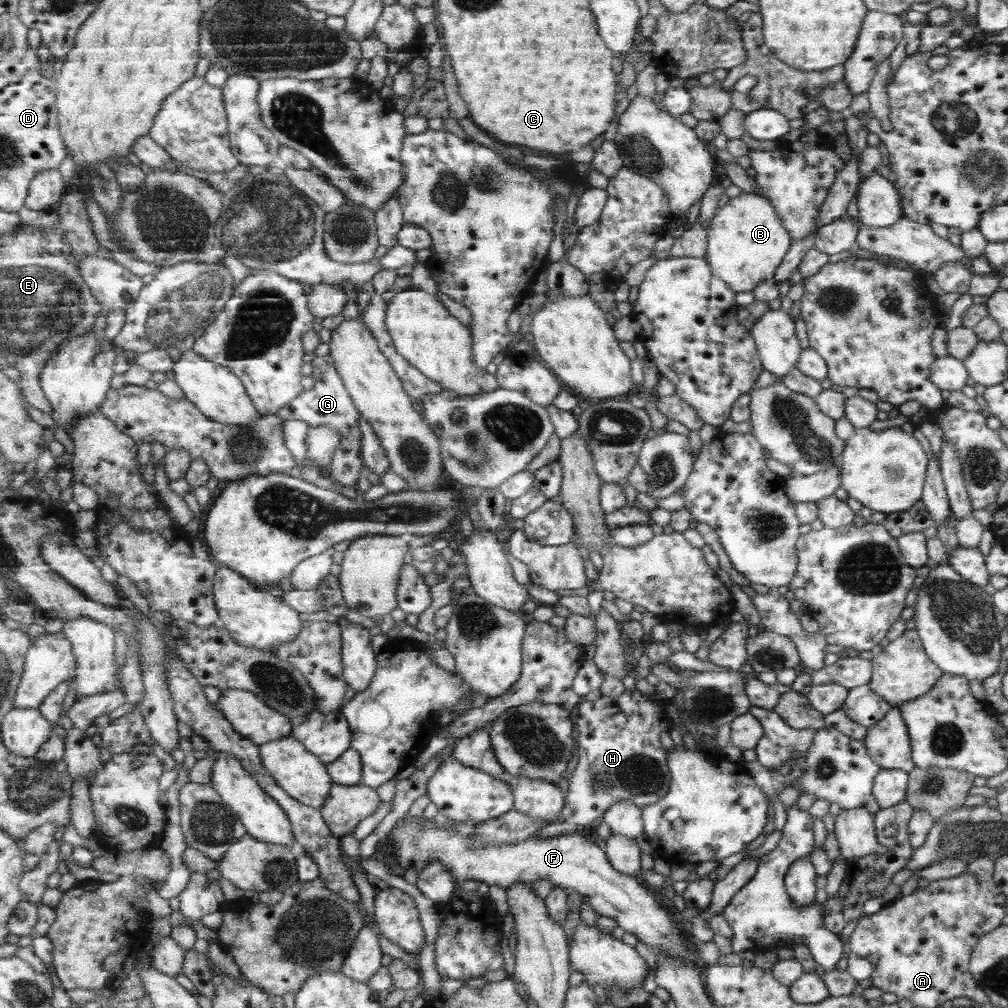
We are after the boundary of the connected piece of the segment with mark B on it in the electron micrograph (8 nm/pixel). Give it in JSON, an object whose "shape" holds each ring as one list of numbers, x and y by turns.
{"shape":[[742,192,729,198,718,208,707,232,707,262,711,271,734,293,751,292,764,281,773,279,776,268,782,263,791,245,790,234,776,214,774,206,755,192]]}

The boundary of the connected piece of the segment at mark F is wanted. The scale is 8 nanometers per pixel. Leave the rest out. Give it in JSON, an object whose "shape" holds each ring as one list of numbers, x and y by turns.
{"shape":[[408,814,392,832,387,843,392,846,395,862,401,872,426,870,430,864,440,860,448,872,452,872,460,882,476,880,488,886,498,886,505,890,514,889,523,883,535,883,537,880,549,880,554,886,566,890,579,891,589,898,591,906,601,914,618,922,626,932,638,934,642,942,657,948,657,952,666,951,682,959,690,958,690,950,682,944,681,931,672,930,672,918,660,906,654,889,641,882,638,877,624,874,618,870,608,856,603,842,591,842,580,831,574,834,562,834,557,837,538,838,536,835,504,845,480,845,474,839,476,833,470,828,447,830,439,822,439,817,424,820]]}

